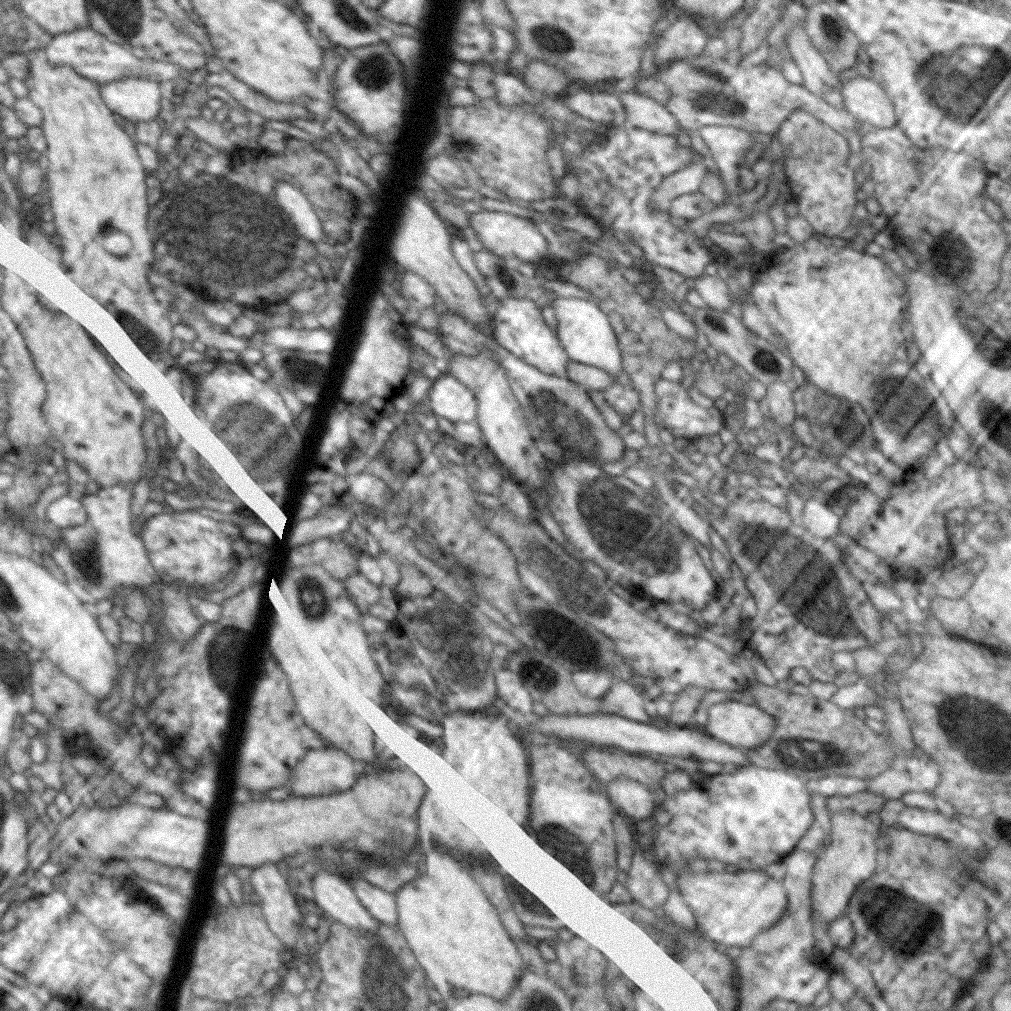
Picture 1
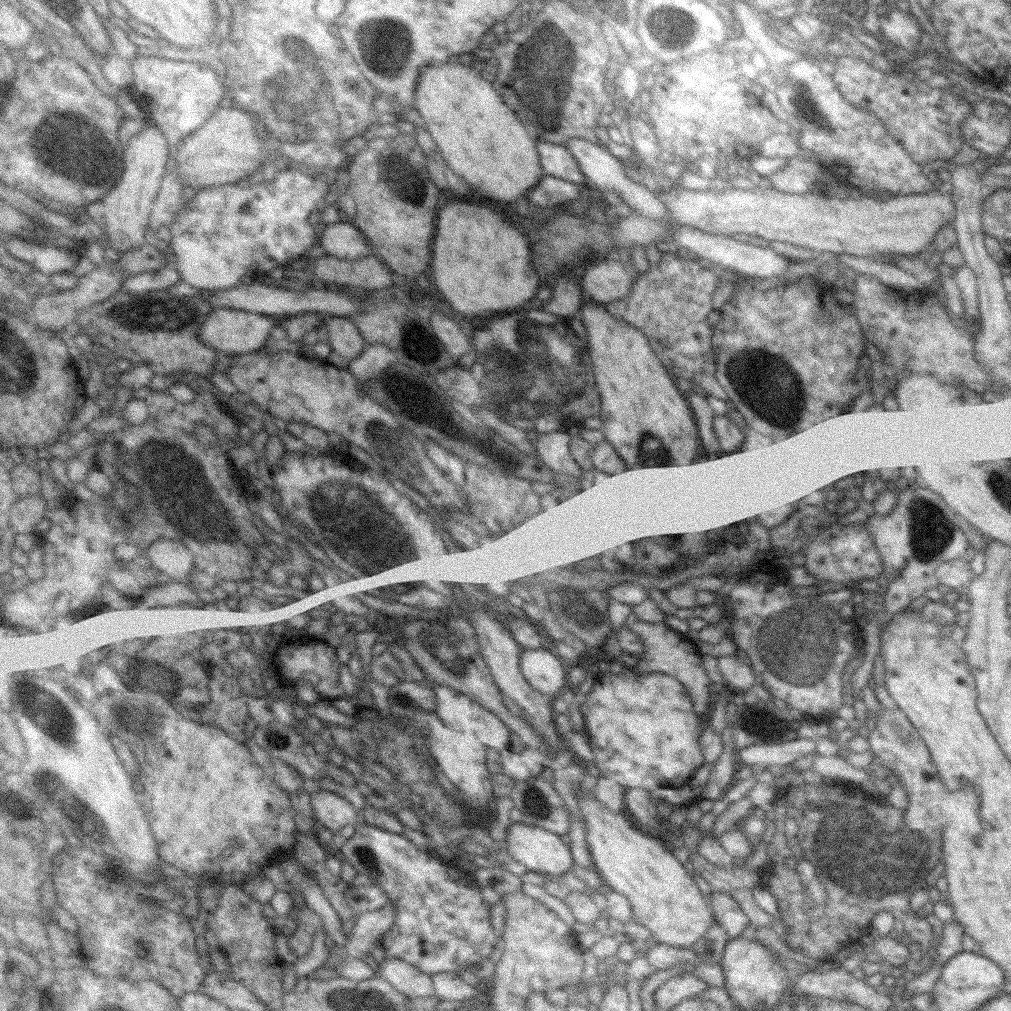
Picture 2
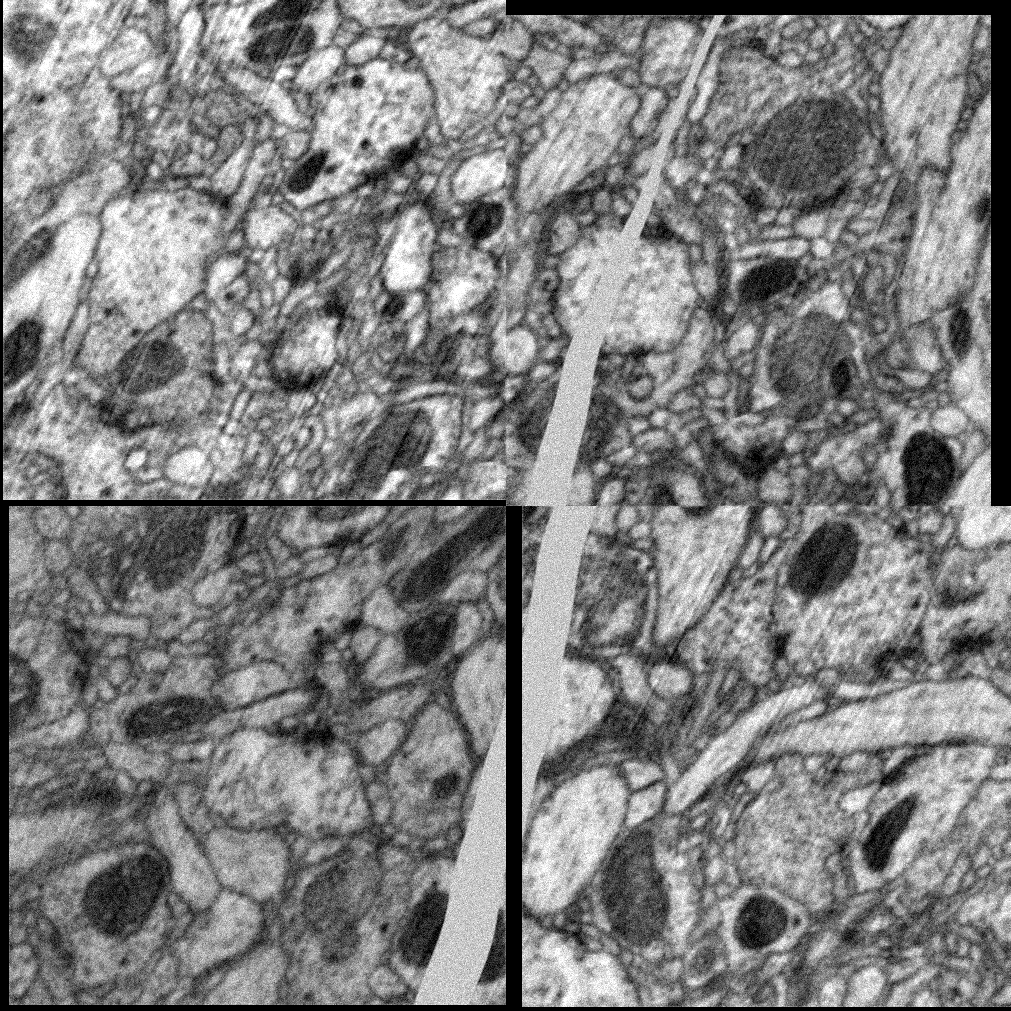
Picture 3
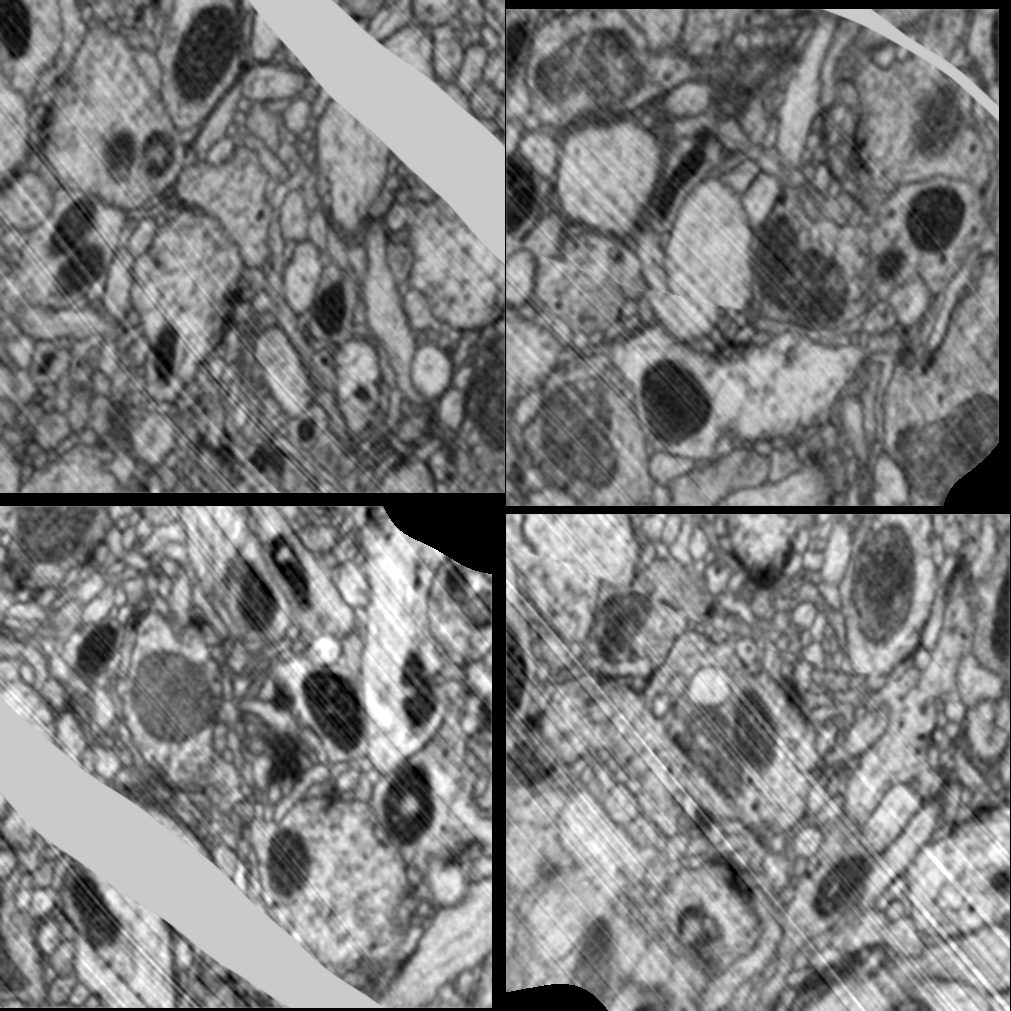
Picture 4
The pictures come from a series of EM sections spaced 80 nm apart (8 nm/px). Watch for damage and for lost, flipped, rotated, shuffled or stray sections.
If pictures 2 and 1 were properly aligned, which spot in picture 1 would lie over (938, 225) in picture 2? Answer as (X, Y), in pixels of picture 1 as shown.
(43, 828)

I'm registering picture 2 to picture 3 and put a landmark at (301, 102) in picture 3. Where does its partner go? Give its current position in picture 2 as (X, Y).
(382, 942)

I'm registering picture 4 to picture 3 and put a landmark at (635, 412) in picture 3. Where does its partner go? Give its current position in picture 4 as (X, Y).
(7, 890)

